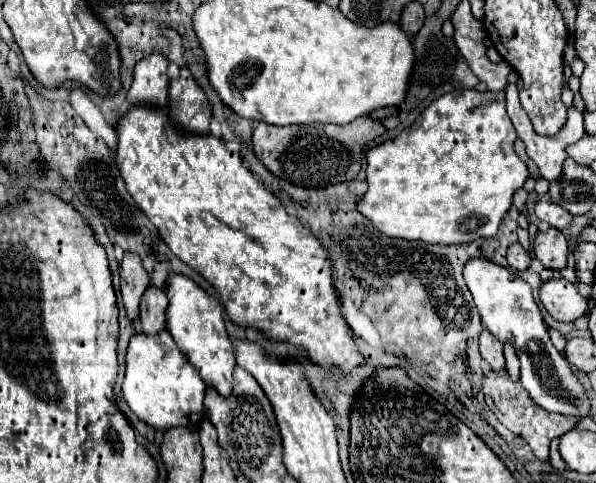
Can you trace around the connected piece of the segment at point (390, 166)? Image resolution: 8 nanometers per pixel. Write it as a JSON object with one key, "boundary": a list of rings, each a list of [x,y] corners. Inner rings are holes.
{"boundary":[[[454,90],[450,94],[440,96],[436,102],[432,102],[416,120],[410,128],[402,130],[394,140],[388,140],[380,146],[374,146],[372,150],[366,152],[368,168],[366,168],[366,182],[368,182],[368,192],[358,200],[356,210],[366,216],[372,226],[382,232],[384,236],[390,238],[402,238],[402,240],[420,240],[426,244],[466,244],[474,242],[480,238],[494,238],[498,232],[498,226],[512,206],[512,194],[524,186],[524,180],[528,178],[528,168],[526,164],[516,156],[514,152],[514,140],[516,140],[516,130],[506,114],[506,98],[504,92],[476,92],[476,90]]]}

